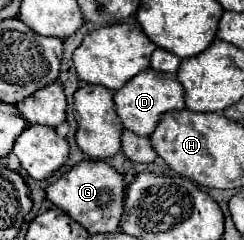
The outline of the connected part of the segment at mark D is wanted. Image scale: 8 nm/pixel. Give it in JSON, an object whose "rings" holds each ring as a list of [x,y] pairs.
{"rings":[[[146,69],[142,73],[138,73],[136,77],[132,77],[122,89],[118,89],[114,93],[114,101],[116,101],[116,113],[122,119],[122,125],[126,129],[134,131],[136,135],[150,137],[164,113],[184,109],[184,89],[182,89],[180,81],[176,79],[176,75]]]}

